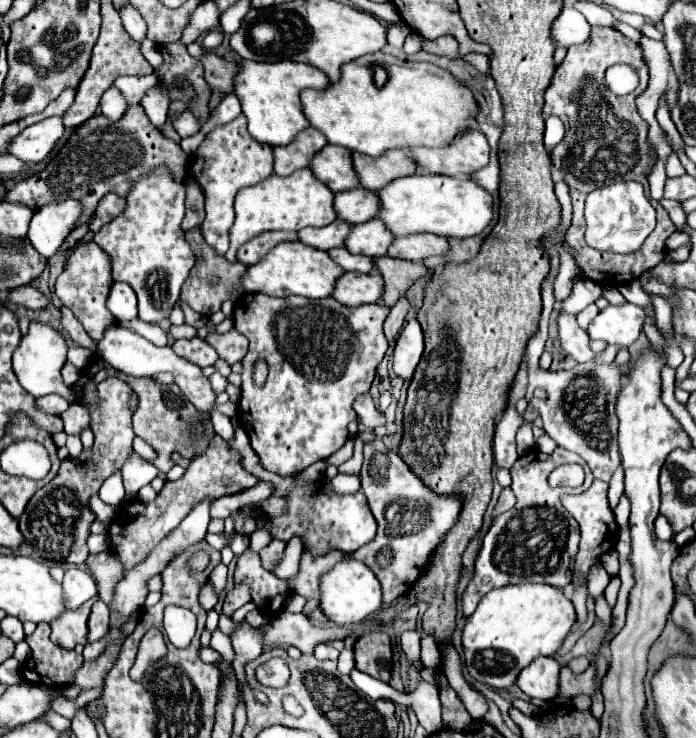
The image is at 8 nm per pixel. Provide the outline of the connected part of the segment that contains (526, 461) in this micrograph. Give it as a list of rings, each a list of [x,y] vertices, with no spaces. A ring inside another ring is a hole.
[[[532,448],[516,460],[510,472],[512,472],[510,488],[516,494],[518,502],[512,510],[494,518],[494,524],[490,526],[488,534],[482,540],[482,548],[476,558],[474,578],[462,596],[466,616],[470,616],[476,610],[480,598],[494,588],[522,582],[542,582],[556,588],[564,588],[572,582],[574,558],[578,554],[580,542],[580,528],[576,520],[564,510],[560,496],[566,492],[584,492],[594,480],[590,468],[580,456],[564,448],[556,448],[554,454],[550,456],[542,454],[538,448]],[[570,462],[576,462],[586,470],[584,484],[580,488],[550,488],[546,482],[548,474],[560,464]]]

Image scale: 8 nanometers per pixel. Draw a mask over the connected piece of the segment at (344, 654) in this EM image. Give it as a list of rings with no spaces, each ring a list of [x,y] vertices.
[[[342,650],[340,658],[338,658],[338,670],[342,674],[350,674],[352,668],[354,668],[354,652],[352,650]]]

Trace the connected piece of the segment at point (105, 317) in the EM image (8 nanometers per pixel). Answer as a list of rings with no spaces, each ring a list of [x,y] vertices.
[[[92,240],[86,242],[86,244],[80,244],[80,246],[76,246],[72,250],[72,254],[70,254],[66,266],[64,266],[64,272],[56,280],[58,298],[62,300],[62,304],[66,308],[72,310],[72,314],[82,322],[82,326],[86,328],[90,338],[96,340],[96,342],[100,342],[106,328],[116,322],[112,312],[106,308],[110,286],[112,286],[112,262],[110,262],[110,256],[104,254],[100,250],[100,246],[96,246]]]

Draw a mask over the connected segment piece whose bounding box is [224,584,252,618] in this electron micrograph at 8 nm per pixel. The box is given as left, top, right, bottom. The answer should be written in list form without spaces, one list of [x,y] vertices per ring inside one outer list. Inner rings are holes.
[[[242,584],[242,586],[234,586],[234,590],[230,590],[228,596],[226,596],[226,600],[224,600],[224,614],[232,618],[232,614],[234,614],[240,606],[248,604],[250,600],[252,600],[252,598],[250,598],[250,592],[248,592],[248,588],[244,588],[244,584]]]

